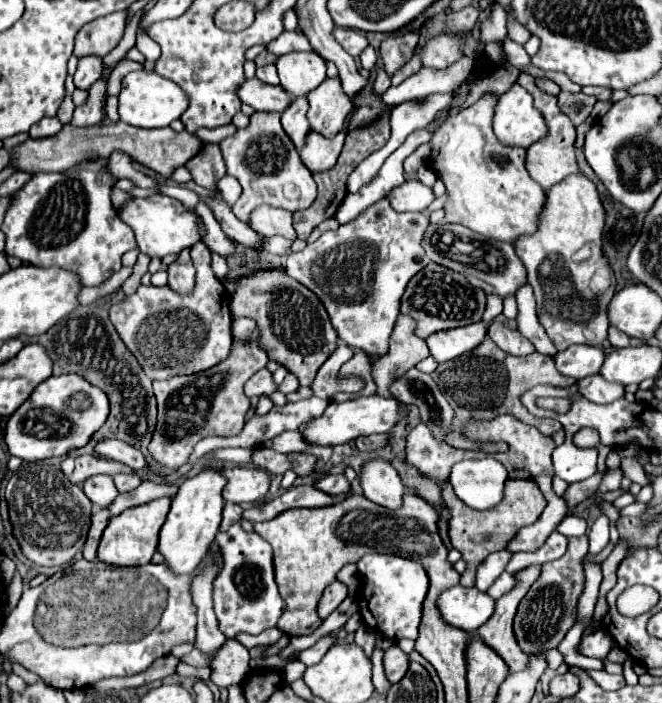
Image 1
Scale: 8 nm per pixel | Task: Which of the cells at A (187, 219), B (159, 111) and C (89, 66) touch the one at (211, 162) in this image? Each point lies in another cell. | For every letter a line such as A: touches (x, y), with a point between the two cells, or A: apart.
A: apart
B: apart
C: apart

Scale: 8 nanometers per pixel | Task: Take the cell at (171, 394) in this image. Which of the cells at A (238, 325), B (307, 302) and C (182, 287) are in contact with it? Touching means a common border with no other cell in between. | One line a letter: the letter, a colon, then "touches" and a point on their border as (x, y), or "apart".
A: touches (247, 338)
B: touches (259, 343)
C: apart

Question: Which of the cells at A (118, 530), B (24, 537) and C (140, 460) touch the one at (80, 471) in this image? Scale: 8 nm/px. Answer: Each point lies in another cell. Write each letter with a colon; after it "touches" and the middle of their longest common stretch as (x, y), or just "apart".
A: apart
B: touches (74, 482)
C: touches (117, 461)

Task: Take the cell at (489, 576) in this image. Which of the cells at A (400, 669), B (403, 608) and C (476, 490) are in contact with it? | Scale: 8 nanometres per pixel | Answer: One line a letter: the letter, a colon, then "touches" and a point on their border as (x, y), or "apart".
A: apart
B: apart
C: apart

